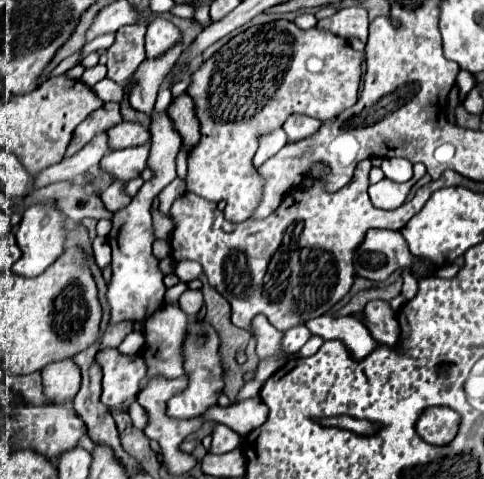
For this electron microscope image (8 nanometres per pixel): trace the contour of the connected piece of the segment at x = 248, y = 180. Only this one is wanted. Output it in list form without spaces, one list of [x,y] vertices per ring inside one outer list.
[[[276,20],[276,22],[270,22],[270,24],[262,24],[262,26],[250,26],[246,32],[234,36],[226,46],[222,46],[216,56],[212,56],[210,60],[206,60],[200,70],[196,70],[192,74],[192,84],[188,88],[188,94],[196,100],[196,116],[200,120],[200,126],[202,126],[202,136],[200,136],[200,142],[188,152],[188,174],[186,174],[186,188],[206,200],[212,200],[212,202],[218,202],[218,200],[226,200],[226,210],[224,210],[224,218],[228,222],[244,222],[252,216],[252,210],[260,204],[260,194],[262,194],[262,188],[264,188],[264,180],[258,174],[258,170],[254,164],[252,164],[252,158],[256,154],[256,146],[258,146],[258,138],[266,132],[272,132],[272,128],[278,128],[286,122],[286,118],[290,114],[306,114],[306,116],[312,116],[312,118],[322,118],[322,120],[332,120],[340,114],[340,110],[346,110],[350,106],[356,104],[356,98],[358,98],[358,88],[360,88],[360,80],[362,80],[362,64],[364,64],[364,52],[356,52],[348,40],[328,32],[328,30],[320,30],[320,28],[310,28],[310,30],[300,30],[294,22],[288,22],[288,20]]]

